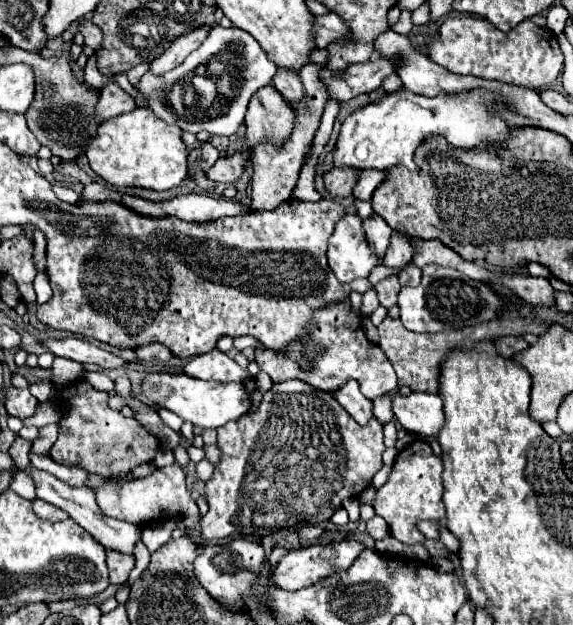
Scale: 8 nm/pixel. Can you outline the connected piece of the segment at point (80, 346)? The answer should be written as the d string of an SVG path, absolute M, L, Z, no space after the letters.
M45 339L43 345L57 357L67 357L79 363L95 363L103 369L117 369L125 363L121 357L111 355L83 339Z

